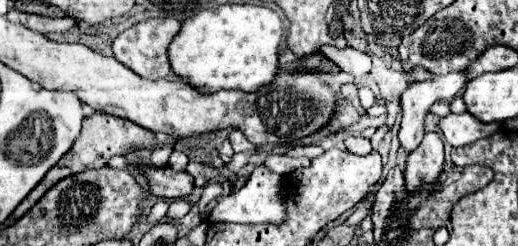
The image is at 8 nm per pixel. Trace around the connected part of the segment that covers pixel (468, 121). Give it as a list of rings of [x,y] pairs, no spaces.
[[[469,112],[463,114],[447,114],[443,118],[439,118],[437,126],[441,128],[445,140],[451,146],[467,146],[475,140],[487,138],[493,132],[497,132],[501,128],[501,124],[485,124],[481,120],[477,120],[475,116],[471,116]]]

